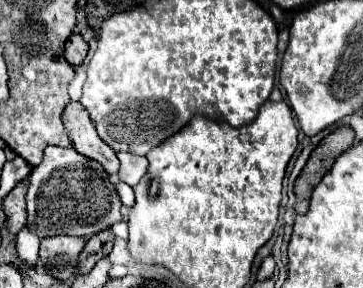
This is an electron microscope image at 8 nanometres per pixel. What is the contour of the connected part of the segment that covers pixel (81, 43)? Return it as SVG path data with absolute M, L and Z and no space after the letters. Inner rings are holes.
M73 33L73 35L69 37L69 41L65 43L65 59L69 61L69 65L77 67L77 65L83 63L88 49L89 45L85 43L85 39L83 39L79 33Z

